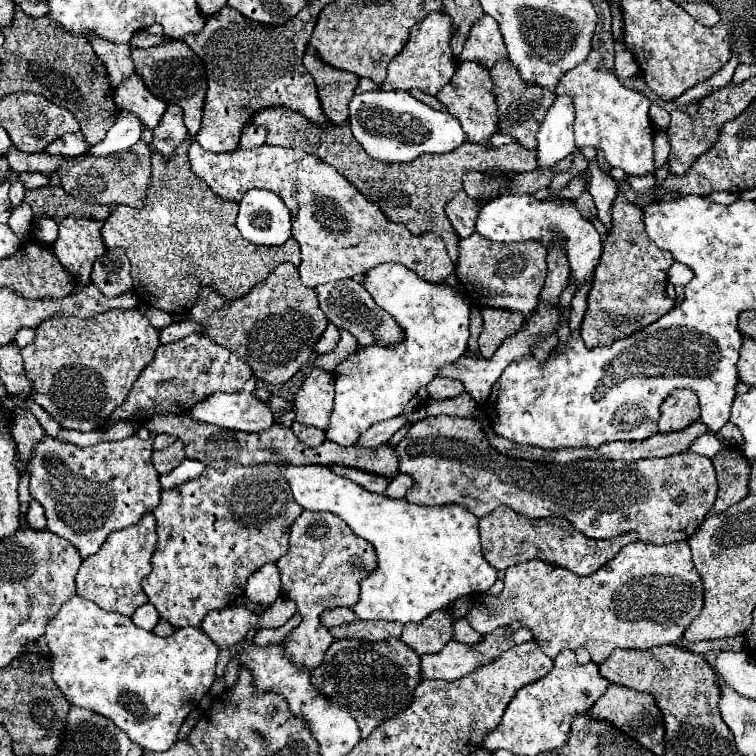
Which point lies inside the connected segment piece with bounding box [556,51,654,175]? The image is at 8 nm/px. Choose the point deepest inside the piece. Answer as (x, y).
(612, 119)

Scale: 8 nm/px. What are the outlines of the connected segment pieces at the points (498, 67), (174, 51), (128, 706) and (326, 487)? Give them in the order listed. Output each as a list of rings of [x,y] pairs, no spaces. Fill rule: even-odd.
[[[508,59],[498,61],[490,69],[490,77],[494,83],[494,97],[496,97],[496,107],[498,107],[498,133],[514,137],[526,149],[536,149],[536,133],[556,95],[552,91],[526,85]]]
[[[164,39],[162,43],[148,49],[132,49],[132,61],[136,65],[136,73],[142,77],[148,91],[162,99],[164,103],[176,103],[184,109],[184,123],[190,135],[196,135],[202,119],[202,105],[206,95],[206,73],[200,57],[184,43],[174,39]]]
[[[74,595],[60,607],[60,613],[46,625],[44,637],[52,659],[52,679],[68,701],[108,717],[134,743],[148,751],[168,751],[174,745],[182,721],[194,707],[198,707],[216,679],[214,669],[220,649],[212,645],[212,639],[202,629],[182,627],[164,639],[152,631],[136,627],[130,617],[108,613],[80,595]]]
[[[308,463],[300,467],[292,467],[286,473],[286,481],[292,489],[294,501],[310,511],[328,511],[338,515],[348,527],[362,539],[368,539],[378,553],[378,569],[370,573],[360,583],[360,601],[352,607],[352,611],[360,619],[384,619],[384,621],[422,621],[436,609],[446,609],[452,601],[462,595],[484,593],[496,581],[496,569],[486,563],[482,553],[482,543],[478,535],[478,517],[472,511],[466,511],[462,505],[430,505],[420,507],[416,503],[408,503],[406,499],[390,499],[384,493],[372,493],[354,481],[340,477],[332,467]]]

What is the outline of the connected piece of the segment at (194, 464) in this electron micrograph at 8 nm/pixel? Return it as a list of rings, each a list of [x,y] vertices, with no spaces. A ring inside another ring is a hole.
[[[184,459],[174,471],[160,475],[160,485],[164,485],[164,489],[174,489],[174,487],[182,485],[184,481],[192,481],[192,479],[200,477],[202,471],[204,471],[204,465],[200,461]]]

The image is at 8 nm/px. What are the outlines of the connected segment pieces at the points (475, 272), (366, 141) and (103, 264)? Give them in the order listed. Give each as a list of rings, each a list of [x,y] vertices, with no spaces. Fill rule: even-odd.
[[[474,233],[458,245],[456,277],[462,283],[466,297],[476,307],[512,309],[530,317],[538,305],[540,289],[546,277],[546,249],[540,241],[522,243],[496,243]]]
[[[366,91],[352,97],[348,111],[354,139],[374,161],[408,163],[422,153],[446,153],[468,141],[460,123],[450,113],[430,109],[416,101],[408,91]]]
[[[106,249],[106,255],[98,257],[92,267],[92,285],[96,285],[106,297],[116,297],[132,289],[130,261],[124,249]]]

